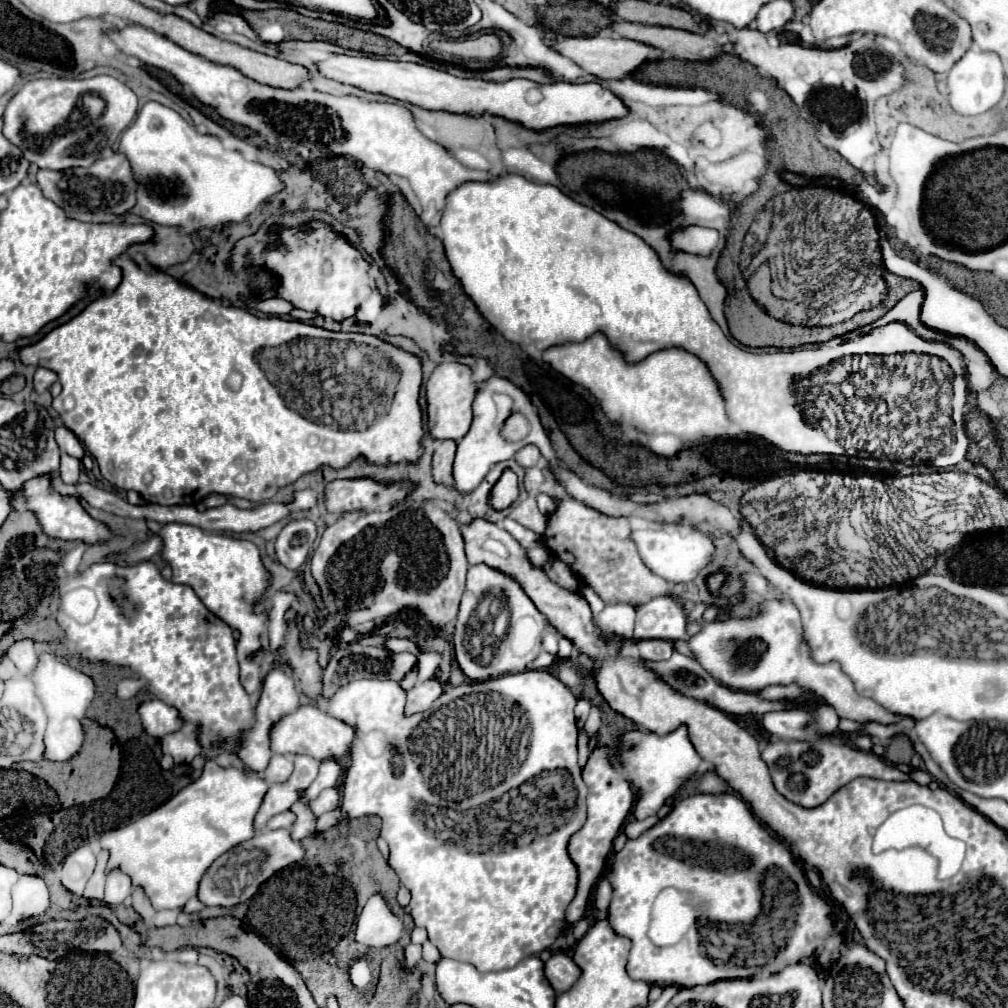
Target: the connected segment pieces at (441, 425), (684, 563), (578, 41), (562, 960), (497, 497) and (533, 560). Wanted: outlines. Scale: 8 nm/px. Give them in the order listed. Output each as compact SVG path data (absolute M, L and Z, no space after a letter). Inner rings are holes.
M441 363L425 385L427 399L427 423L431 439L461 439L471 425L471 403L477 393L477 383L471 379L471 369L459 363Z
M653 527L645 531L631 531L631 539L635 541L641 561L651 569L651 573L663 577L671 585L691 583L699 575L699 571L711 563L715 551L715 545L709 539L709 535L697 529L681 533L681 531L667 531L663 527Z
M610 29L600 31L595 37L553 37L549 47L559 55L571 59L583 71L599 77L599 79L625 79L639 61L647 61L647 57L655 57L647 45L639 45L637 41L618 36Z
M557 953L545 963L545 975L557 993L565 993L581 977L581 969L573 961L573 957L565 953Z
M505 471L499 483L493 487L489 501L495 509L505 509L517 499L517 495L519 495L519 477L513 471Z
M533 547L533 549L525 551L525 557L527 557L527 561L533 567L543 567L545 561L547 561L547 557L549 557L549 551L545 547Z

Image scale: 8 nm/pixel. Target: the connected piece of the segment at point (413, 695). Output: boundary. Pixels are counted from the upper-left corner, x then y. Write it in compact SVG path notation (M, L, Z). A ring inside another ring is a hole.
M431 677L429 681L425 683L419 683L415 685L411 691L407 691L407 715L413 715L413 713L419 713L423 709L429 709L431 703L443 693L443 685L437 677Z

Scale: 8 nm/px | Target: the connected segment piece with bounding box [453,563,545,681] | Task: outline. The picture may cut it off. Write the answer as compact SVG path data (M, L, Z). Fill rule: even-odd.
M473 565L471 567L471 573L469 573L469 585L463 593L463 599L461 599L461 609L459 609L459 617L457 617L457 623L455 623L455 637L453 637L453 647L455 647L455 659L459 663L459 667L463 669L463 673L471 679L471 681L485 681L485 679L495 679L495 677L501 677L505 673L521 673L529 667L529 663L539 655L541 651L541 633L545 629L545 617L543 613L539 613L539 609L535 607L535 603L527 597L527 593L523 591L523 587L513 581L511 577L505 577L503 573L495 571L487 565ZM485 593L503 593L507 595L507 605L509 605L509 611L511 611L511 619L509 619L509 635L499 643L497 651L495 651L495 657L491 659L491 663L483 665L477 657L473 657L467 649L465 649L465 625L471 617L471 613L475 611L477 603L483 599Z

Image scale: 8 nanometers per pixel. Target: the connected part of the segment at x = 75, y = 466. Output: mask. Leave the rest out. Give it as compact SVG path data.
M63 453L61 455L61 479L63 479L63 483L75 485L79 479L79 473L81 473L81 461Z

